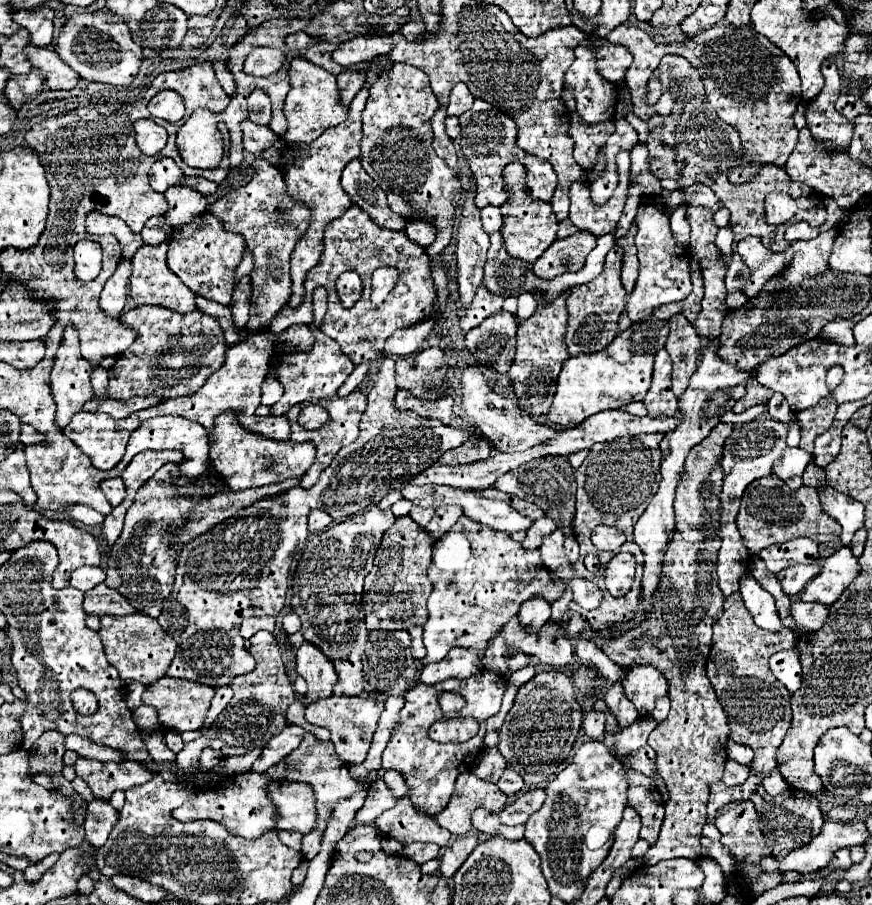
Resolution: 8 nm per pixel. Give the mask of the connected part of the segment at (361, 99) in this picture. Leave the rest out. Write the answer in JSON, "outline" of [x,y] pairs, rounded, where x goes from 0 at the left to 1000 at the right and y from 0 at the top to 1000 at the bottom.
{"outline":[[[429,64],[424,69],[424,80],[420,84],[420,93],[415,95],[415,99],[406,106],[404,117],[401,117],[401,126],[397,130],[397,135],[381,139],[376,144],[369,146],[367,152],[362,152],[360,157],[351,157],[351,159],[328,159],[328,164],[323,166],[323,172],[328,175],[323,186],[326,186],[326,201],[328,201],[328,210],[333,214],[333,219],[337,223],[351,225],[356,230],[356,250],[353,254],[346,259],[346,263],[342,265],[339,274],[335,276],[335,285],[333,285],[333,305],[335,305],[335,327],[333,327],[333,336],[342,338],[346,334],[349,327],[349,305],[356,296],[360,296],[365,292],[367,278],[372,274],[369,263],[372,263],[372,252],[374,245],[388,241],[401,225],[404,221],[399,219],[399,214],[392,210],[390,206],[390,192],[394,188],[394,183],[413,172],[413,155],[415,155],[415,122],[420,117],[420,104],[422,104],[422,95],[427,95],[431,91],[433,84],[433,75],[436,75],[436,66]]]}

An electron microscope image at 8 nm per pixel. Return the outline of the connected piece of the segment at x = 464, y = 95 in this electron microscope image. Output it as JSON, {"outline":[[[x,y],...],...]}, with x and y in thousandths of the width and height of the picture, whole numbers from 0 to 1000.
{"outline":[[[532,91],[523,93],[516,102],[516,113],[514,113],[514,126],[521,126],[521,128],[528,128],[532,126],[534,122],[539,122],[544,113],[544,106],[539,104],[537,95]]]}

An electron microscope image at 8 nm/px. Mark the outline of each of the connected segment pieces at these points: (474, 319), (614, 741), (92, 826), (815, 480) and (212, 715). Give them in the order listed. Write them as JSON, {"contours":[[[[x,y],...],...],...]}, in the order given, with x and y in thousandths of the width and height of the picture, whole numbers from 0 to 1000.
{"contours":[[[[548,318],[541,336],[534,343],[525,345],[528,362],[532,367],[537,367],[537,365],[550,360],[562,347],[569,347],[569,345],[576,343],[576,334],[578,334],[578,329],[562,325],[557,318]]],[[[739,791],[732,793],[727,800],[722,800],[720,804],[713,804],[704,811],[695,811],[693,813],[693,824],[704,829],[709,835],[718,835],[725,833],[727,829],[736,827],[745,813],[745,809],[752,804],[752,798],[748,791]]],[[[110,882],[106,886],[101,886],[99,908],[96,908],[101,930],[108,935],[122,933],[122,926],[124,926],[126,917],[131,915],[133,906],[135,906],[135,897],[128,893],[126,886],[110,884]]],[[[929,513],[922,524],[920,524],[920,530],[922,530],[922,537],[931,537],[931,539],[940,539],[947,535],[947,522],[945,517],[940,517],[938,513]]],[[[250,758],[248,767],[243,771],[243,780],[241,780],[239,789],[236,789],[236,798],[234,800],[243,800],[248,796],[248,791],[261,780],[264,771],[266,771],[266,760],[264,758]]]]}

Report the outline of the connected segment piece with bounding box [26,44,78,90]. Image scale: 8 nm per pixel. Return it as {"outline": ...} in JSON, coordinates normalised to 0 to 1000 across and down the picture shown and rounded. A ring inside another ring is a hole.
{"outline":[[[34,49],[30,53],[30,62],[34,64],[34,71],[53,82],[50,97],[55,99],[80,99],[89,91],[89,82],[76,73],[67,60],[60,53],[46,53]]]}

